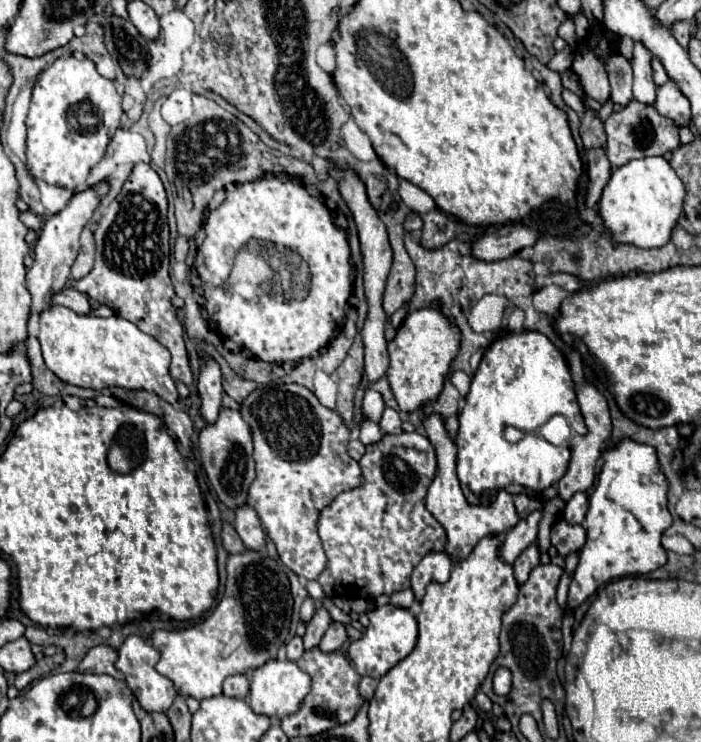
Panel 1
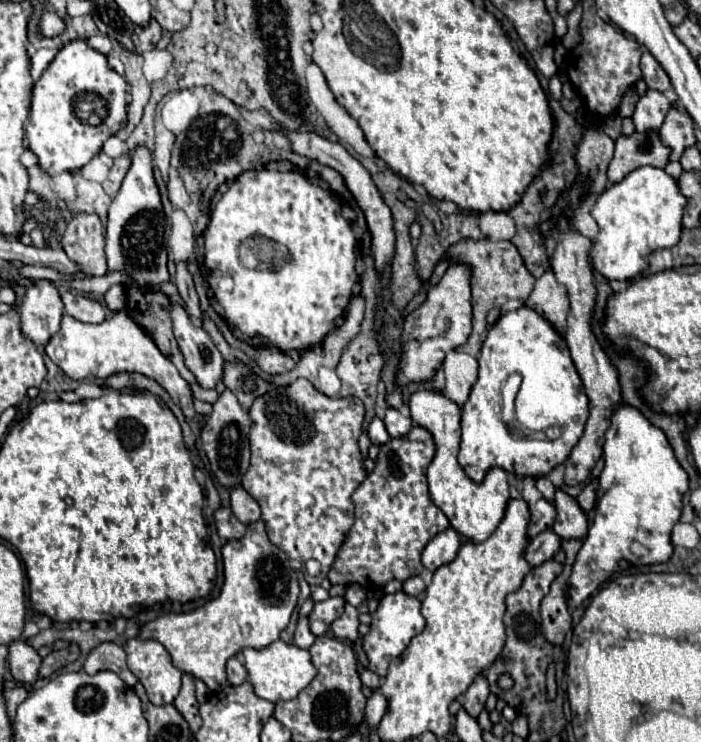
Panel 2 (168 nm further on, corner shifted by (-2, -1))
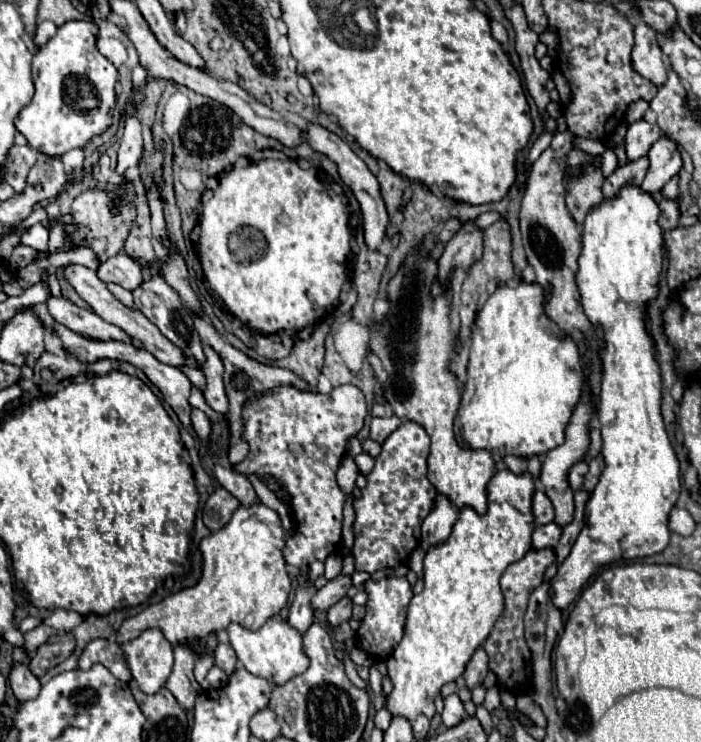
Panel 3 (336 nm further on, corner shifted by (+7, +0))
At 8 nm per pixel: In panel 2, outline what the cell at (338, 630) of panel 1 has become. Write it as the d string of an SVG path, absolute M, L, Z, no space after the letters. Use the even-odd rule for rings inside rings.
M346 604L344 614L332 622L332 632L340 640L356 642L358 640L358 626L360 626L358 610L352 604Z

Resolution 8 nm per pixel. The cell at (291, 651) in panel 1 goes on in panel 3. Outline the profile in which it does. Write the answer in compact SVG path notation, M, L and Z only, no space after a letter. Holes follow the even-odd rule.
M303 569L303 575L297 577L299 579L299 589L297 589L295 601L289 607L289 619L287 619L289 625L293 625L293 629L297 629L301 635L313 623L313 609L311 609L309 603L311 603L311 597L315 595L315 587L305 585L305 577L307 577L307 569Z

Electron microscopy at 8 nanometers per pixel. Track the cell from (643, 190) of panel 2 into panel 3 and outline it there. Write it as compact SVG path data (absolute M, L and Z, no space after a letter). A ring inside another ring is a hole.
M625 183L615 197L607 197L599 205L595 205L583 221L583 249L579 255L579 269L575 273L575 281L579 287L585 315L593 325L603 325L607 343L607 347L601 349L603 379L597 403L597 417L603 437L601 455L605 459L605 469L587 501L585 527L579 533L569 557L559 565L557 575L551 579L553 605L557 609L565 609L569 603L573 603L583 591L585 583L599 569L619 561L633 561L661 553L669 543L667 517L675 507L681 491L679 461L669 443L659 411L661 377L655 361L653 341L643 325L643 307L657 293L657 281L663 263L663 229L659 225L659 217L661 207L653 199L653 195L645 193L635 183Z

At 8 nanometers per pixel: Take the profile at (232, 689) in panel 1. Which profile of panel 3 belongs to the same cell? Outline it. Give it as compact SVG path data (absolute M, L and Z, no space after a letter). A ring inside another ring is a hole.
M223 639L219 641L217 649L215 649L215 665L219 669L223 669L227 675L231 675L235 671L235 665L237 665L237 657L235 657L235 651L231 649L231 645L227 645Z

